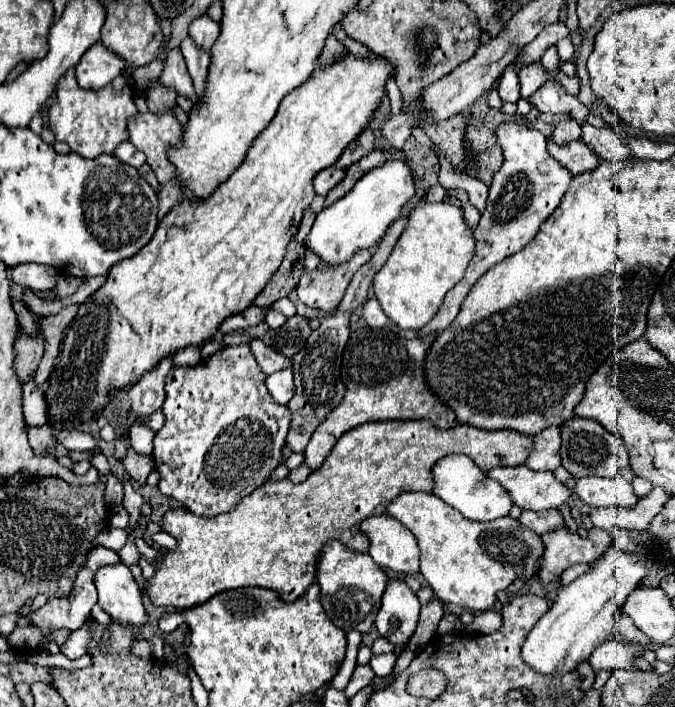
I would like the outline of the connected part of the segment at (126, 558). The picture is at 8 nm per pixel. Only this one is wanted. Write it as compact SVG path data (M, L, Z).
M128 539L126 545L118 551L118 555L120 555L120 559L122 559L128 567L138 565L138 561L140 561L140 553L138 553L138 549L136 549L136 545L134 545L134 539Z

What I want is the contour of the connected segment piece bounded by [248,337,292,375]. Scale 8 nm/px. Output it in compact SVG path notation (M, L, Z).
M258 337L250 339L250 341L248 341L248 347L250 347L252 355L256 357L258 365L262 367L262 371L264 371L266 375L270 375L272 371L278 371L278 369L284 369L284 367L290 367L290 365L292 365L290 359L284 359L284 355L280 355L280 353L276 353L274 349L266 347Z

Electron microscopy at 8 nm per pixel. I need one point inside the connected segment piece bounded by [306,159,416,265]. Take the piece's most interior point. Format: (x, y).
(358, 221)

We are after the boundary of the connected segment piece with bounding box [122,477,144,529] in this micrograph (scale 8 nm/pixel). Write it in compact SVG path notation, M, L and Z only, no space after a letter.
M122 477L122 485L124 485L124 507L130 513L130 529L134 529L138 515L140 515L140 505L144 503L144 497L134 489L134 485L130 483L128 477Z

